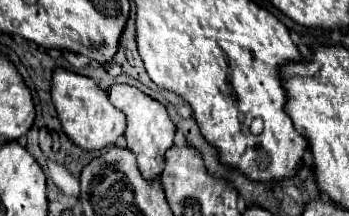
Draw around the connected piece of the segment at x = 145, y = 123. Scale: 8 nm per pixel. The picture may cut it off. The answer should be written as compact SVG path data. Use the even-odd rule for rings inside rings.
M114 83L108 89L108 97L110 97L110 103L114 107L118 107L126 115L126 123L128 123L126 131L124 131L126 143L136 153L138 167L140 167L142 175L146 179L158 177L162 173L162 169L164 169L164 153L166 153L168 147L172 147L172 143L174 143L174 131L176 131L174 123L168 117L166 107L160 101L148 97L146 93L142 93L140 89L132 87L132 85Z

